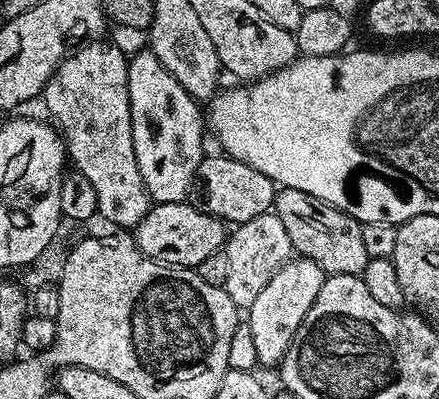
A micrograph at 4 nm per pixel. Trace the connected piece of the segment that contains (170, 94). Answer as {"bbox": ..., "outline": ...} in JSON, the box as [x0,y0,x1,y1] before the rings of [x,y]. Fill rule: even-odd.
{"bbox":[127,48,205,203],"outline":[[[150,48],[136,49],[127,63],[133,152],[152,203],[186,202],[197,168],[205,157],[205,114],[200,103],[165,70]]]}

